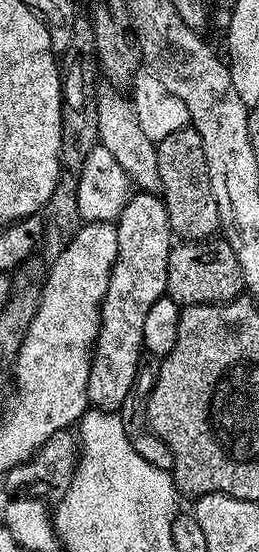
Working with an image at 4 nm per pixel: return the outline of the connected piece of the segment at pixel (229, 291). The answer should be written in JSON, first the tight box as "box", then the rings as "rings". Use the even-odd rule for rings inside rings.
{"box":[167,236,243,307],"rings":[[[214,236],[199,242],[181,240],[169,251],[167,264],[168,297],[174,298],[182,307],[212,302],[229,302],[242,293],[243,283],[239,260],[224,237]]]}

